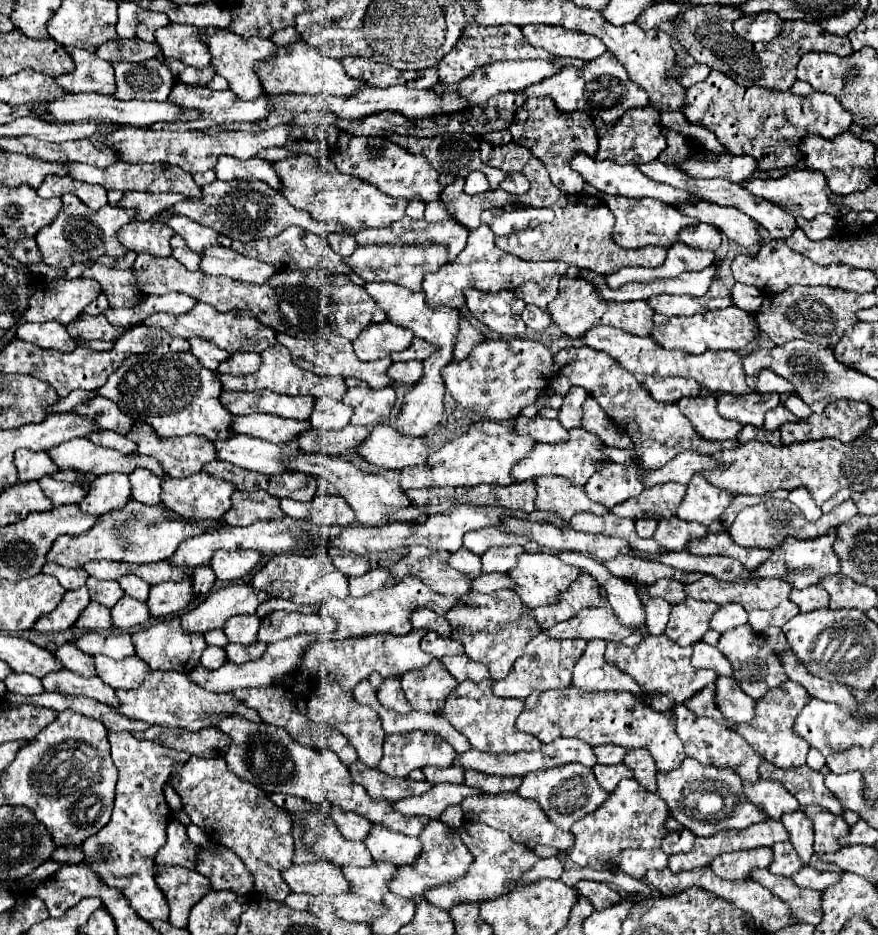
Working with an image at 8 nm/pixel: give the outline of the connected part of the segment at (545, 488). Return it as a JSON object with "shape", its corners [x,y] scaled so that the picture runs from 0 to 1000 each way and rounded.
{"shape":[[[610,511],[610,543],[613,545],[631,545],[642,556],[649,556],[658,548],[674,548],[679,552],[686,552],[692,548],[690,541],[683,541],[674,537],[665,522],[651,520],[645,511]]]}

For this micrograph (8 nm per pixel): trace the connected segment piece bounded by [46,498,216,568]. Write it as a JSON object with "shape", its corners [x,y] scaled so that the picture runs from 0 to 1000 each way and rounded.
{"shape":[[[146,535],[141,543],[125,545],[114,552],[109,563],[105,563],[100,569],[91,573],[68,573],[64,575],[62,584],[57,586],[52,599],[64,601],[75,607],[91,607],[98,601],[105,599],[125,599],[125,601],[148,601],[148,603],[171,603],[171,601],[185,601],[191,599],[200,586],[219,573],[232,571],[237,563],[246,558],[212,558],[212,556],[198,556],[194,545],[187,539],[180,541],[166,541],[155,535]]]}

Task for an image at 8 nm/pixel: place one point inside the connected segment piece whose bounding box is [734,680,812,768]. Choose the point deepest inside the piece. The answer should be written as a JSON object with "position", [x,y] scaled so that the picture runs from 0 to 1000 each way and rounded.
{"position":[877,783]}

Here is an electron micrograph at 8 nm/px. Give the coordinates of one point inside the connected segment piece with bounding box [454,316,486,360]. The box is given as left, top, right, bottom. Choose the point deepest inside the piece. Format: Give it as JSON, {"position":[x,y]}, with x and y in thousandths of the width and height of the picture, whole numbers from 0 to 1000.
{"position":[533,360]}

